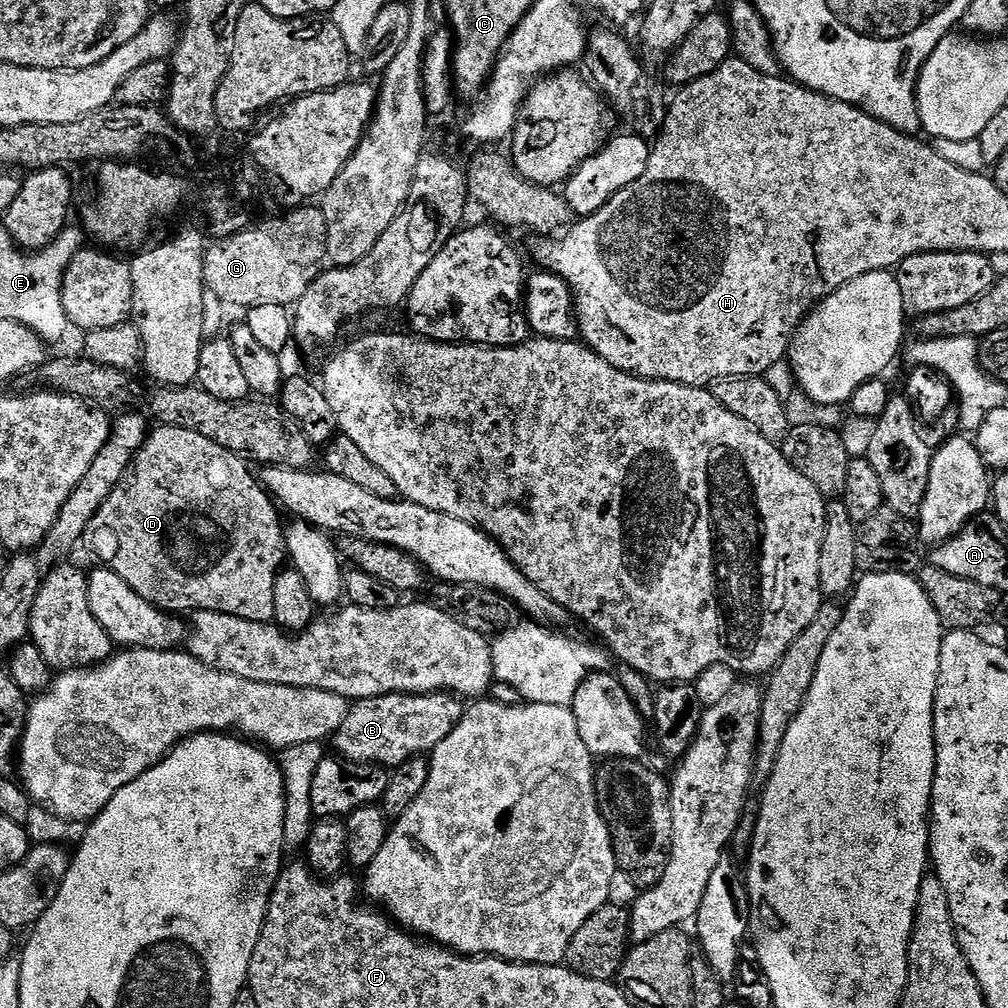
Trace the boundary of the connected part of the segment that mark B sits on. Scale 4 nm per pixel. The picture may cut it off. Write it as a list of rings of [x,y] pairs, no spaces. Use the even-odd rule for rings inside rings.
[[[448,694],[401,695],[399,698],[381,698],[357,703],[336,730],[335,755],[341,761],[349,760],[352,764],[377,764],[385,770],[397,768],[408,760],[417,759],[421,754],[431,754],[438,746],[438,742],[442,742],[442,738],[446,738],[446,734],[454,730],[454,726],[465,711],[465,705]]]

